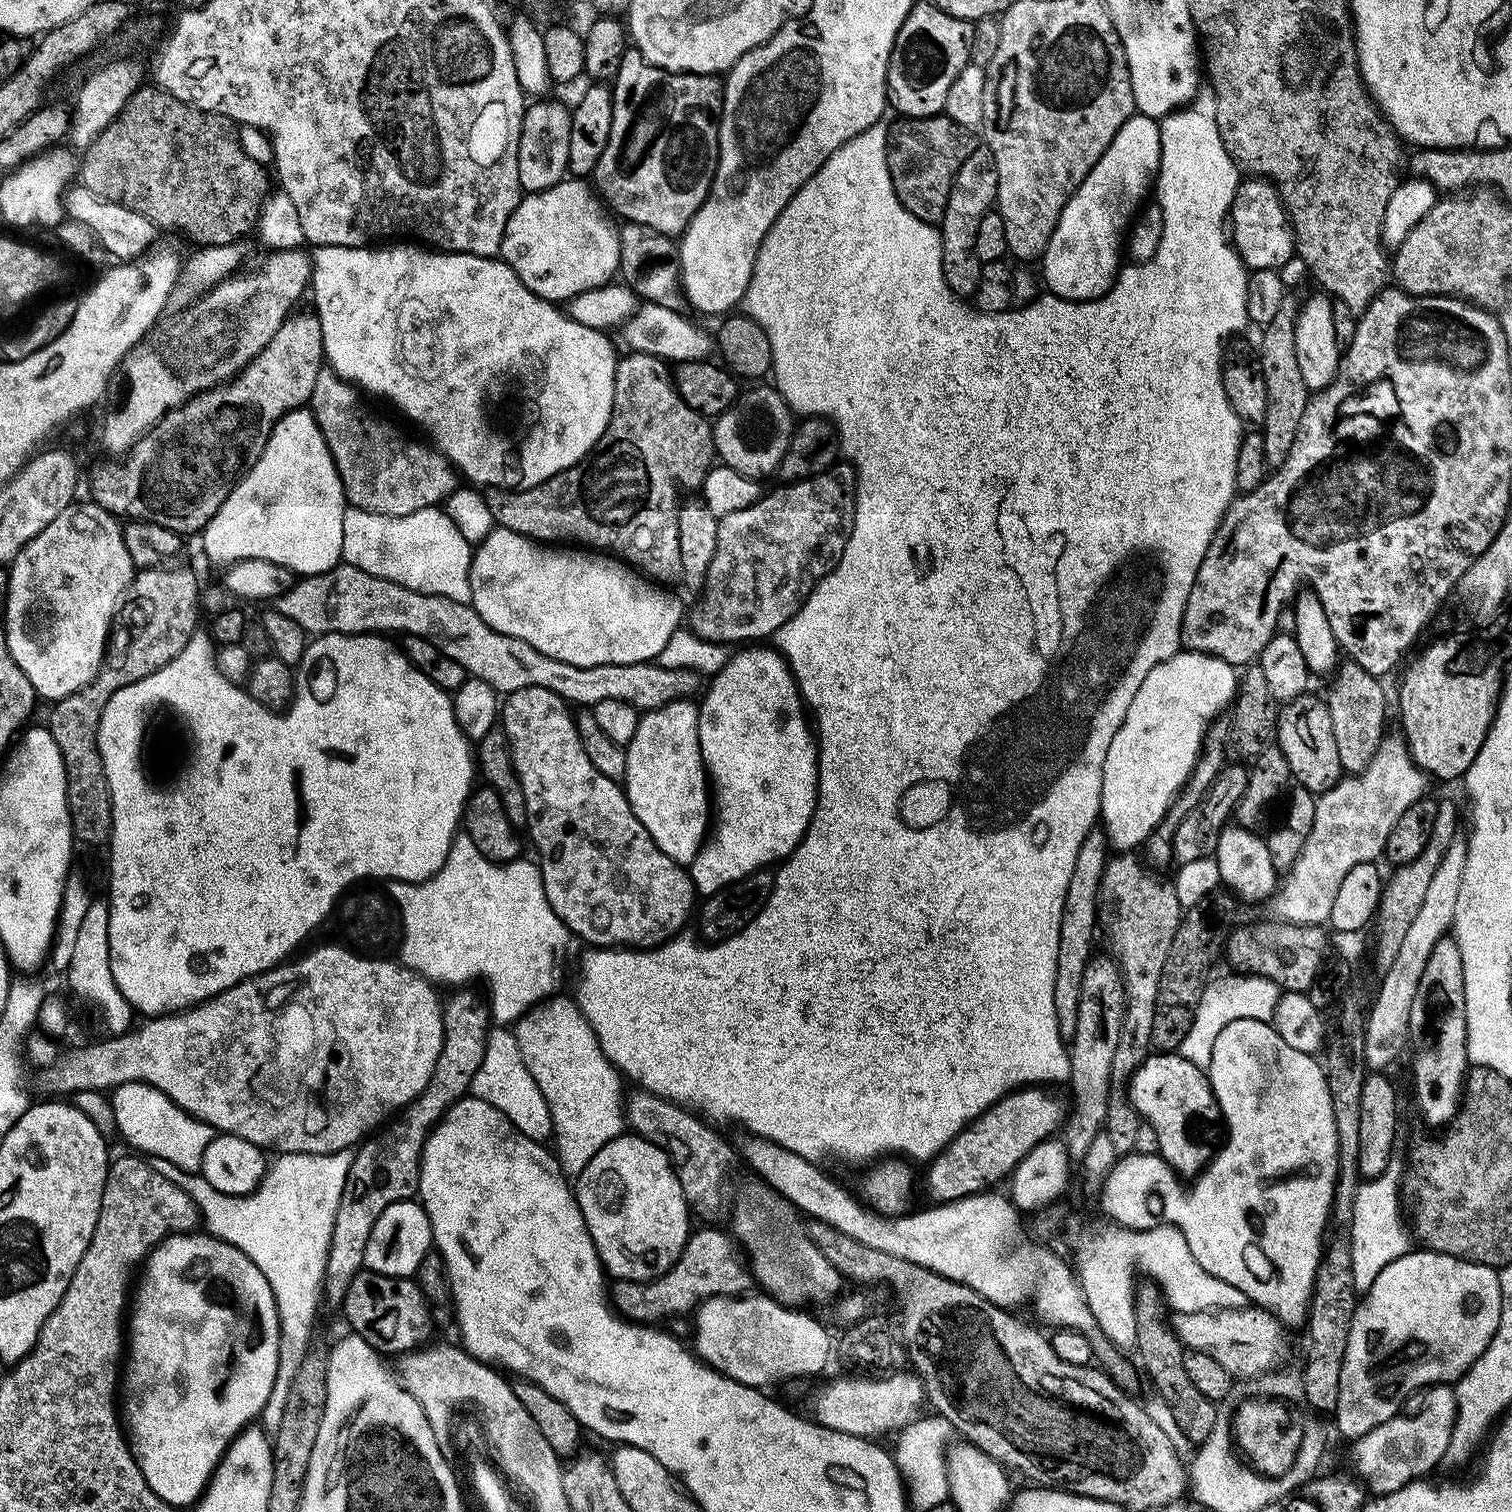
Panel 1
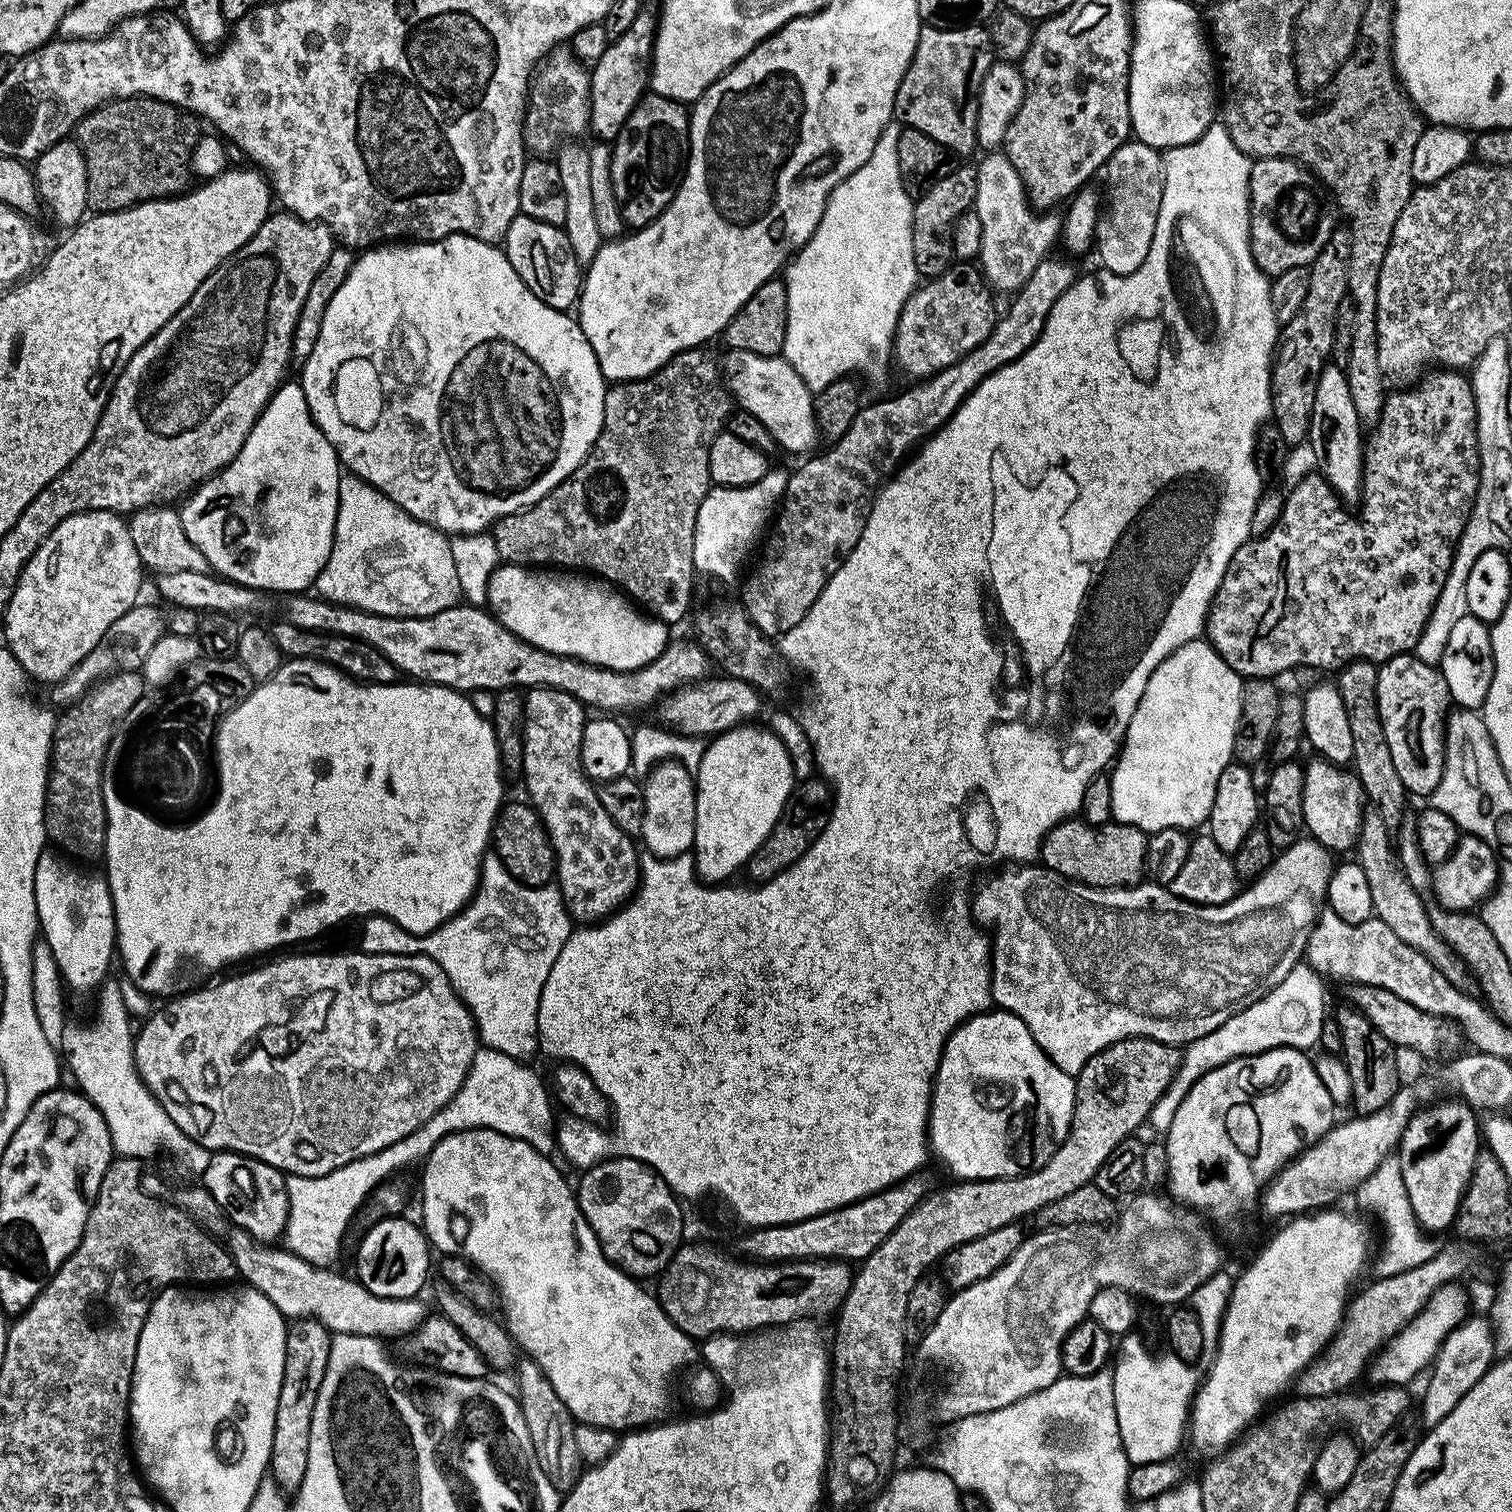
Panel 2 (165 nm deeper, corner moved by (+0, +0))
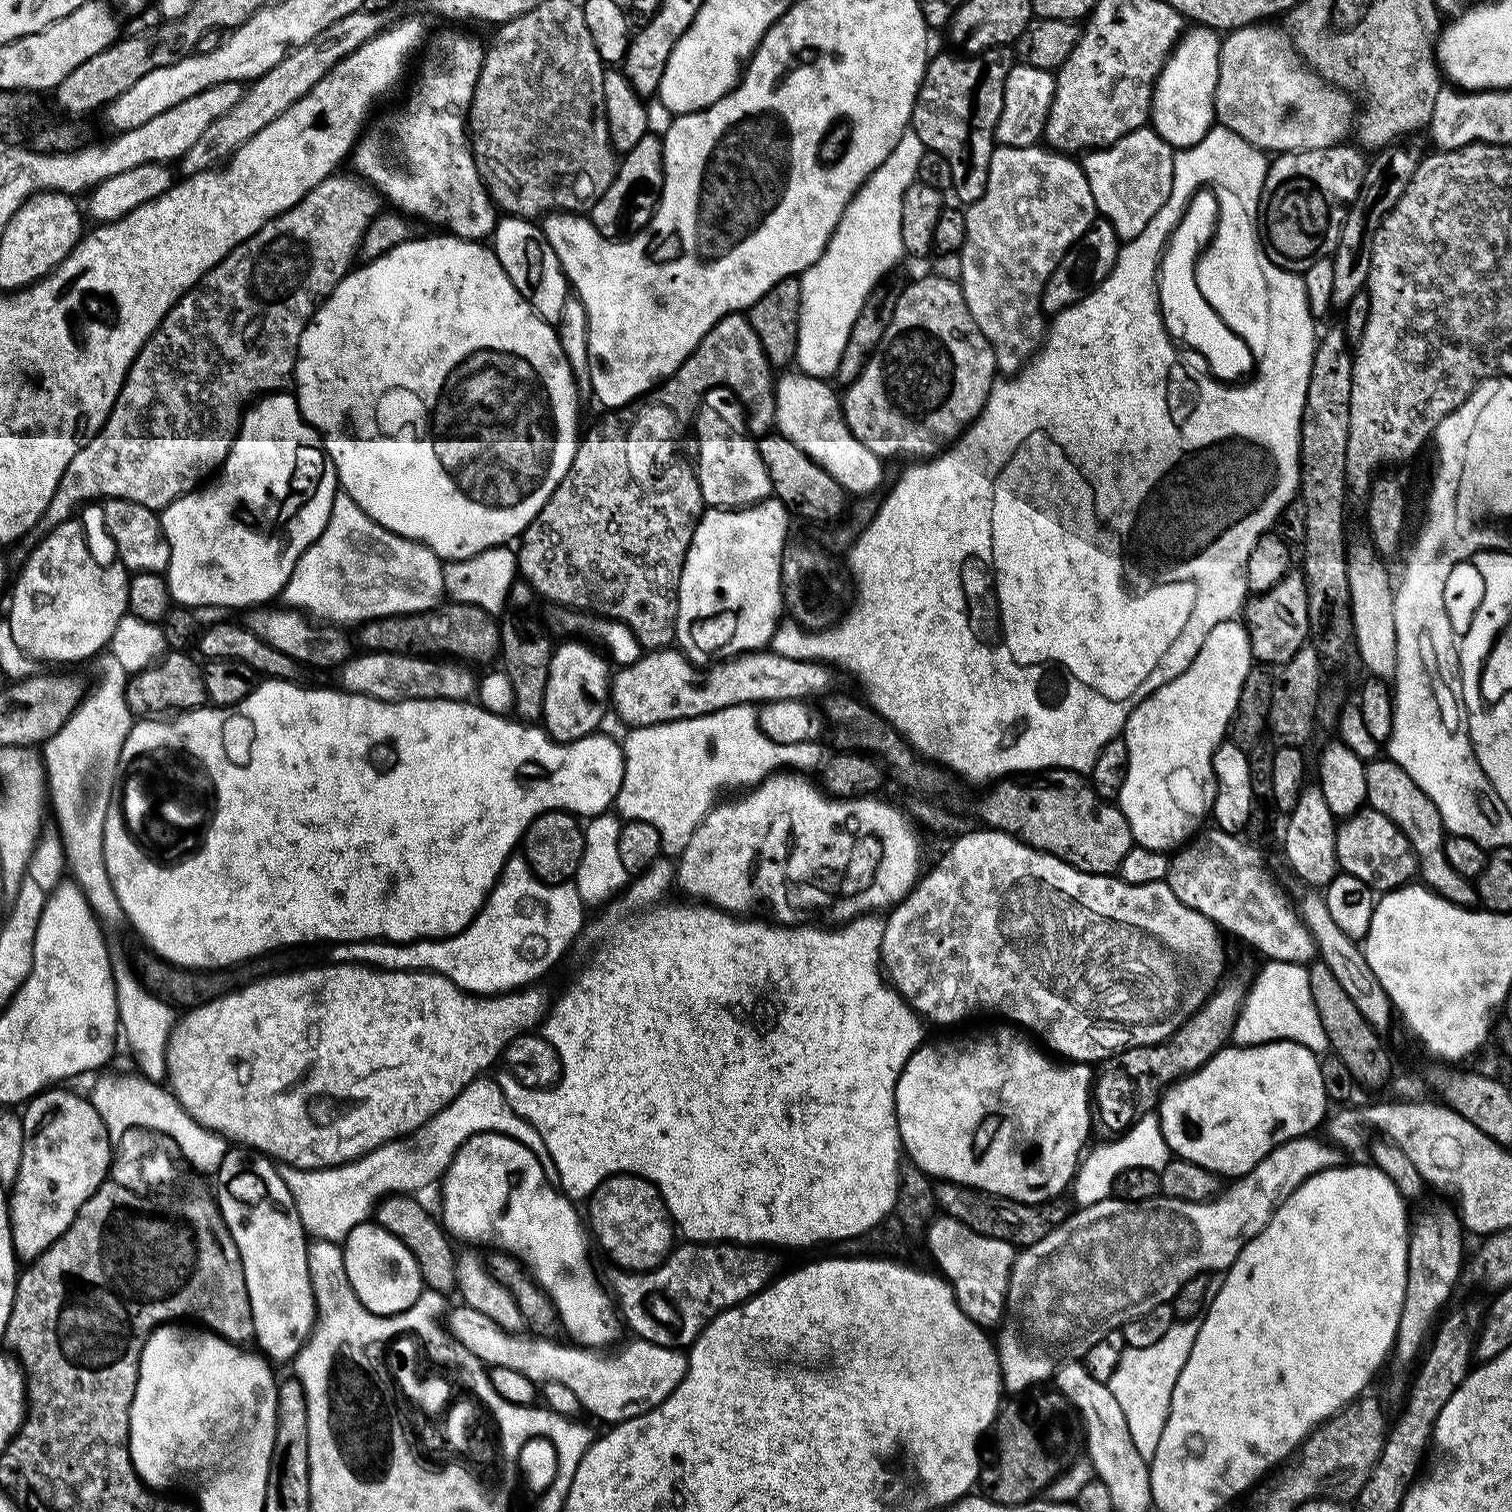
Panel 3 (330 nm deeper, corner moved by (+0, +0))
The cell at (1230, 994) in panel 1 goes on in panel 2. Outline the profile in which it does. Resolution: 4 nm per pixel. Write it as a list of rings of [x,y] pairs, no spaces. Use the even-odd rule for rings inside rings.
[[[1306,962],[1296,964],[1286,978],[1258,1002],[1228,1019],[1218,1030],[1196,1039],[1187,1045],[1178,1067],[1164,1095],[1151,1105],[1150,1116],[1160,1120],[1161,1129],[1168,1129],[1176,1117],[1178,1106],[1186,1094],[1207,1073],[1223,1067],[1231,1060],[1260,1055],[1272,1048],[1291,1047],[1300,1051],[1312,1049],[1319,1043],[1321,1030],[1326,1017],[1324,1011],[1323,979]]]

